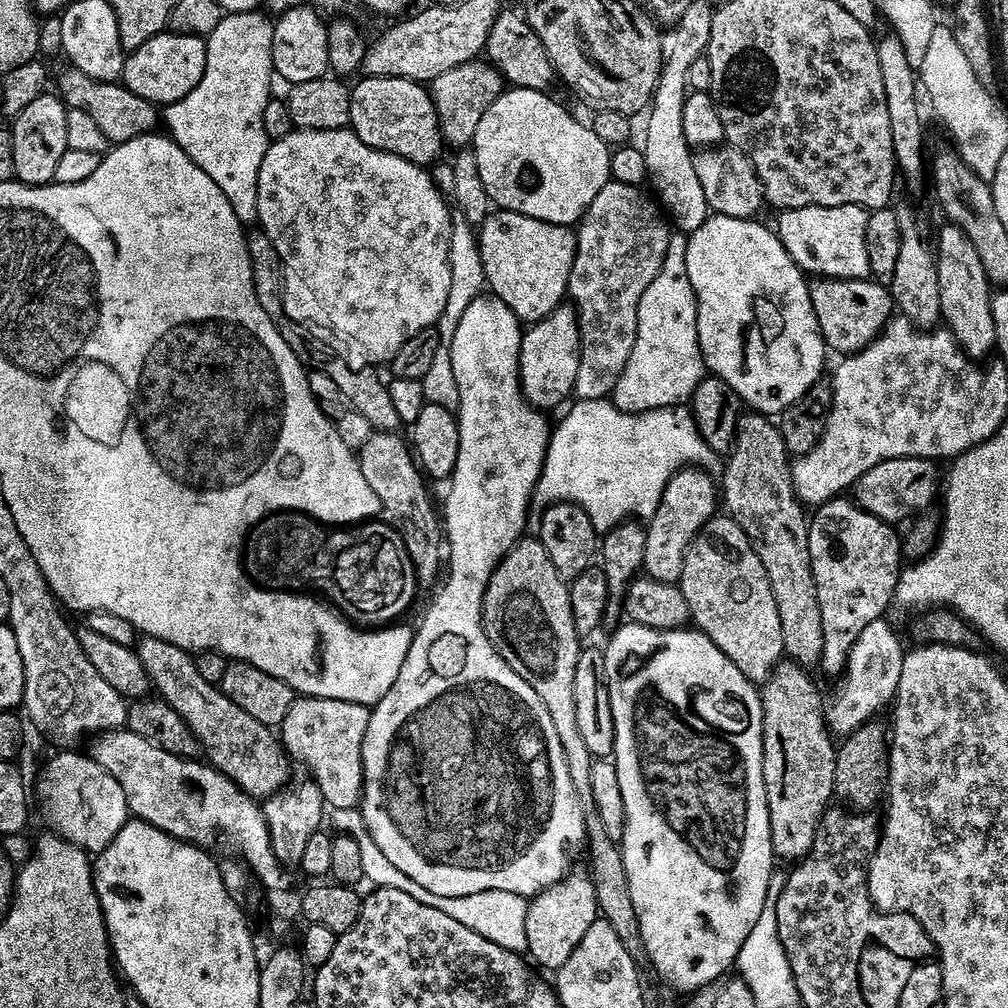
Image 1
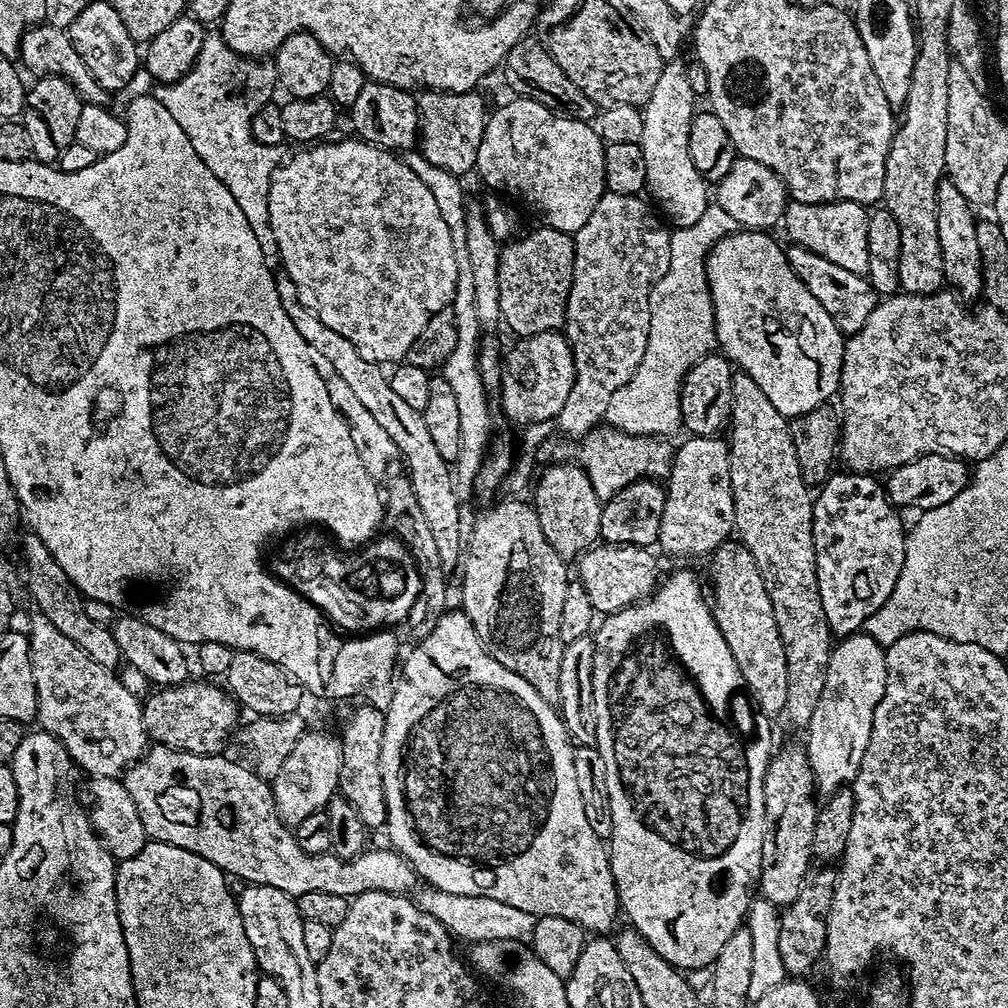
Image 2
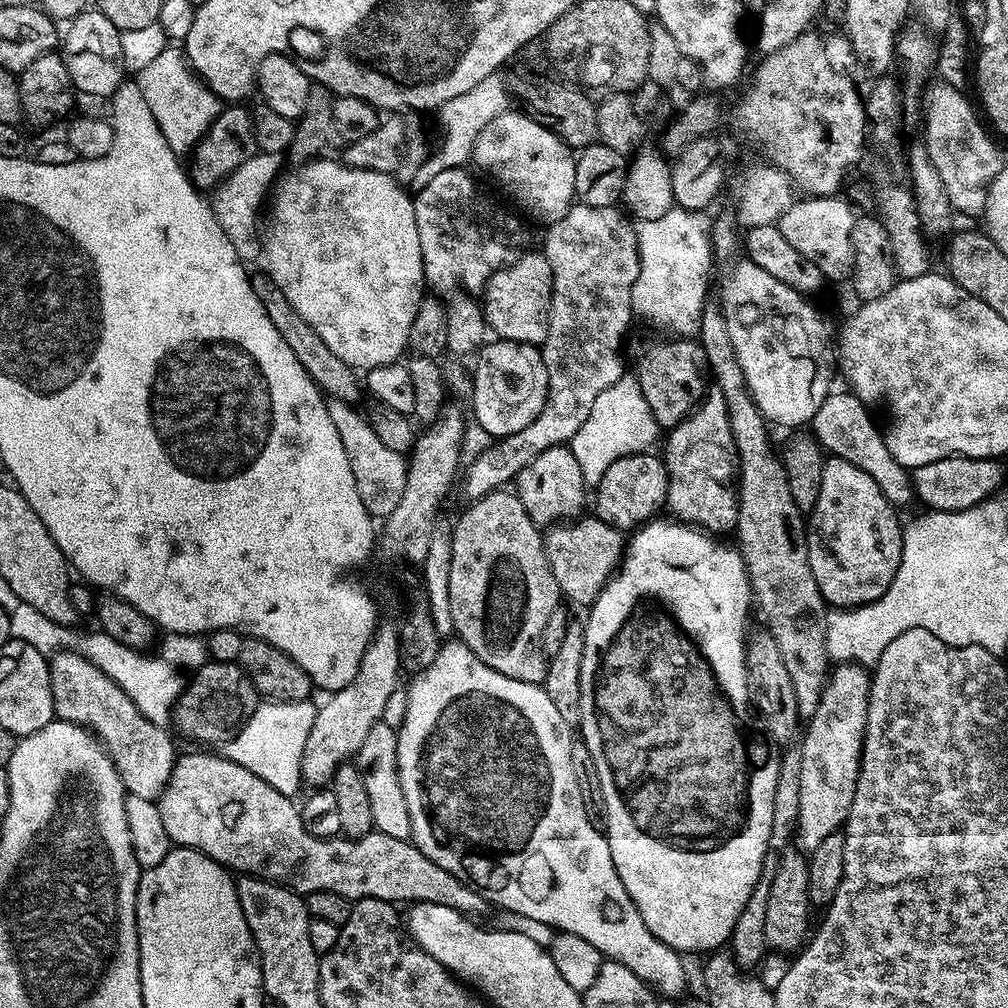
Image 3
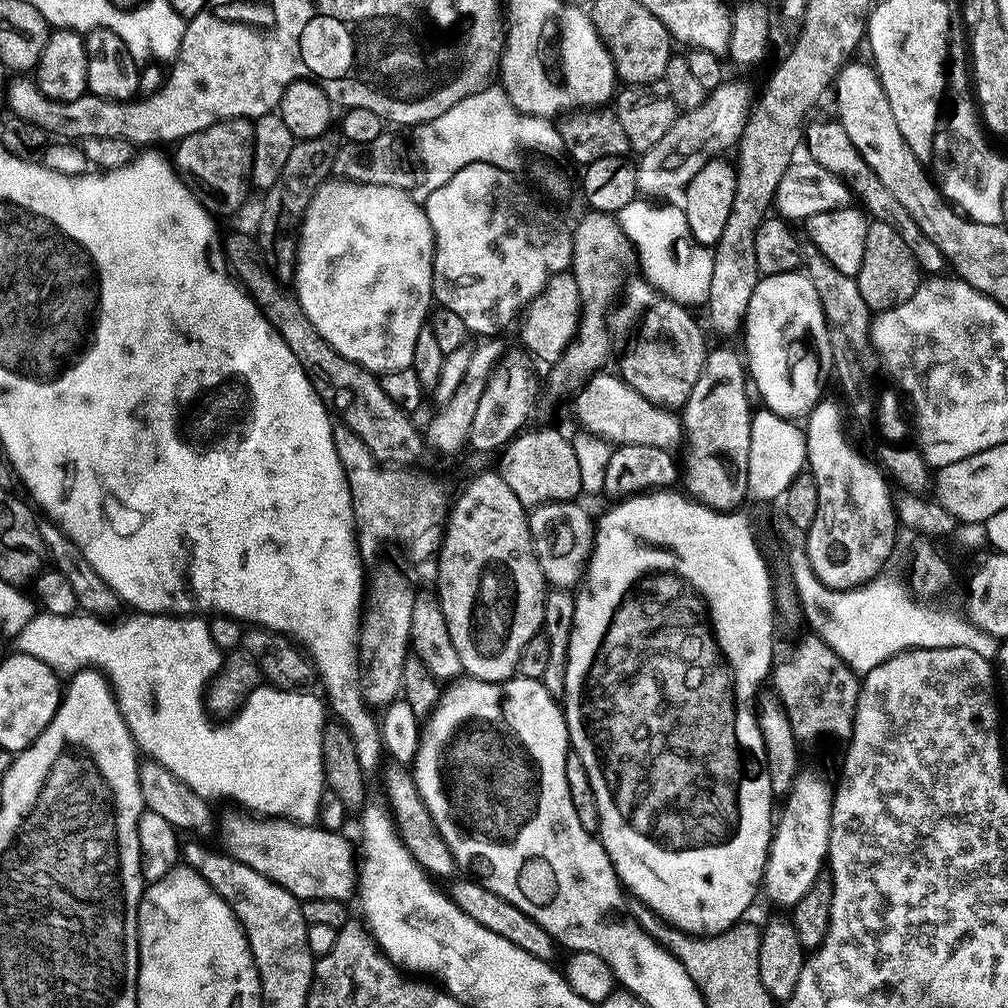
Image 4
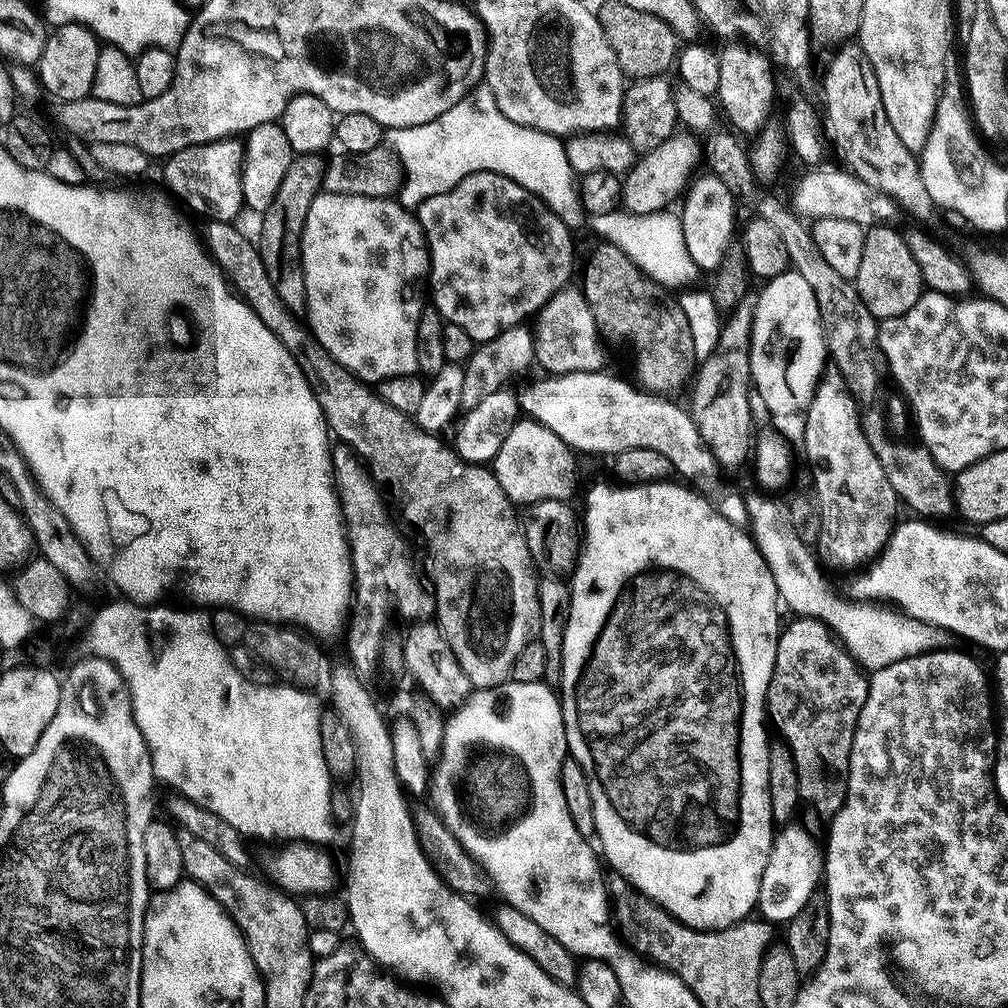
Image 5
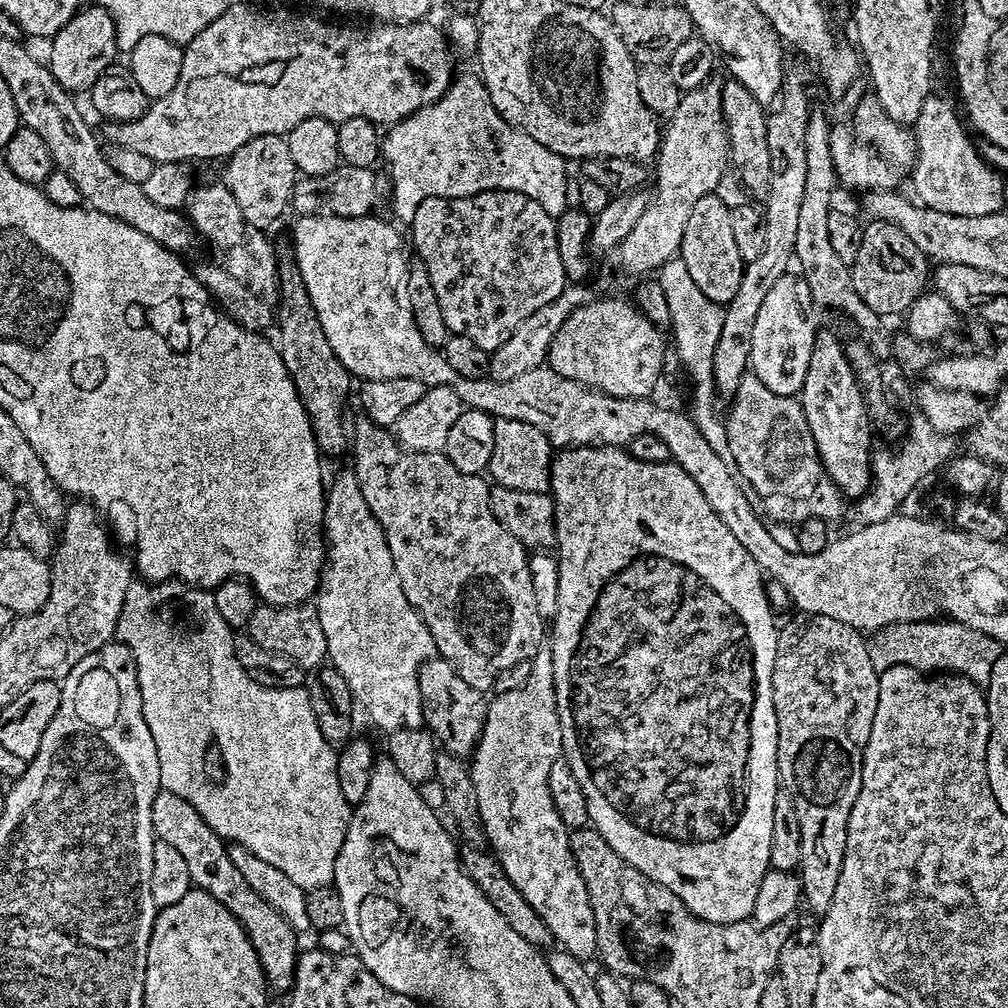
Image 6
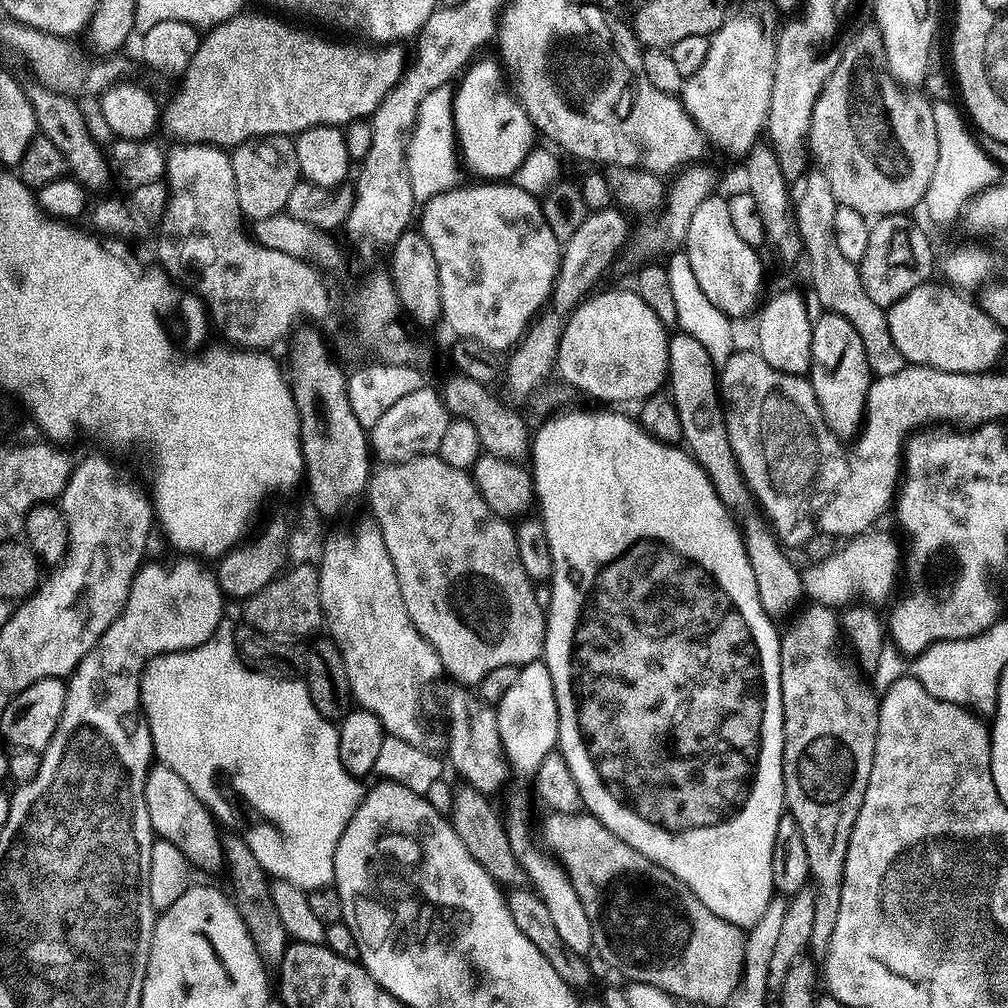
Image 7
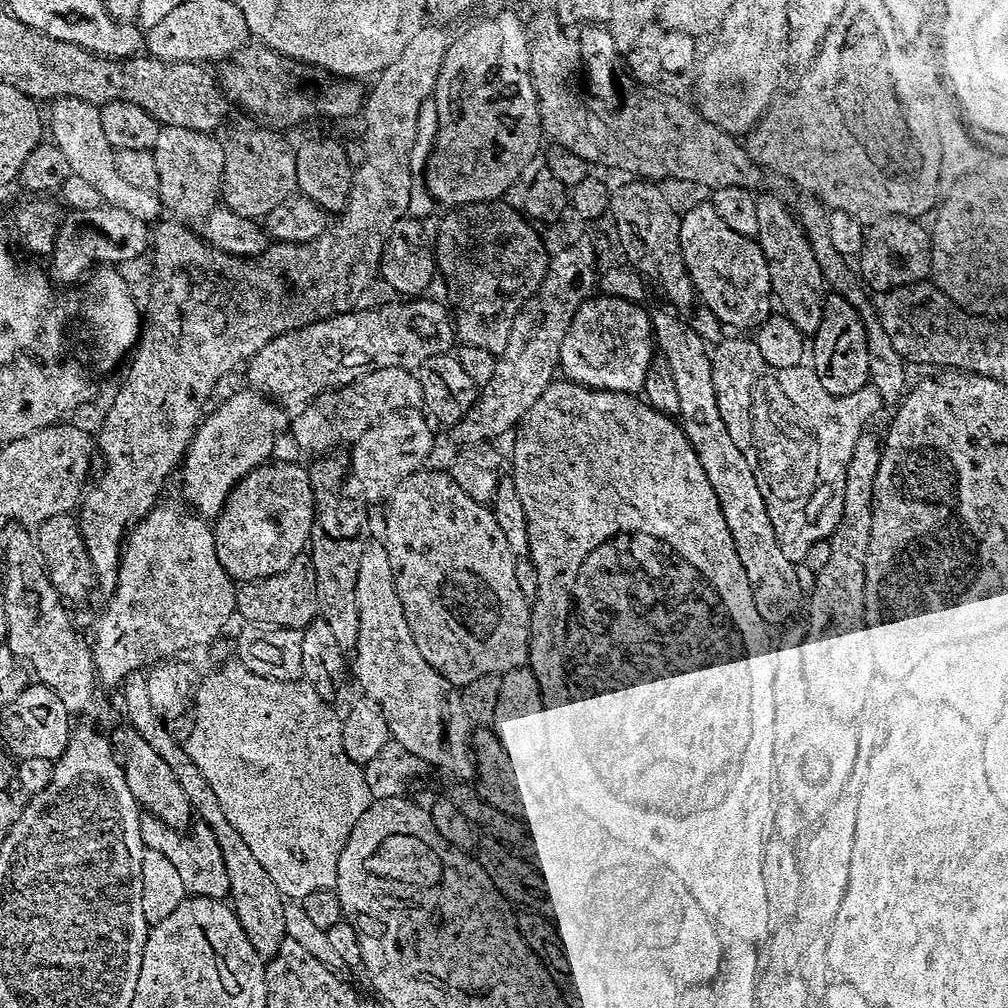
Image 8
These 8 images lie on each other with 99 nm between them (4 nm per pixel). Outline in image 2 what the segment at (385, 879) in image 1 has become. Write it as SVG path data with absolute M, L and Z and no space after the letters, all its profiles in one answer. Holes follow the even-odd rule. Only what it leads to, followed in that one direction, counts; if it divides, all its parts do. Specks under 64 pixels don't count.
M424 886L415 891L414 899L420 909L438 918L457 939L462 938L472 944L513 943L521 942L522 939L525 941L531 937L536 927L537 919L529 912L485 896L450 894Z

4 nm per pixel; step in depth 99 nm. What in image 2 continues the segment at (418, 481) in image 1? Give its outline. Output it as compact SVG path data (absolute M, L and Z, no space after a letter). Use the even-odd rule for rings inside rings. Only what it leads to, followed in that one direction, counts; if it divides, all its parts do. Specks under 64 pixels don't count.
M407 475L387 477L388 496L386 492L386 511L383 523L388 524L387 531L396 539L404 543L410 550L410 554L416 563L416 569L420 572L420 590L414 606L408 611L407 627L414 630L415 639L421 640L440 621L447 611L448 590L444 582L445 565L441 562L441 555L438 553L438 545L434 537L430 535L430 526L426 526L426 518L422 515L422 509L418 506L418 498L414 498L414 490L410 486Z

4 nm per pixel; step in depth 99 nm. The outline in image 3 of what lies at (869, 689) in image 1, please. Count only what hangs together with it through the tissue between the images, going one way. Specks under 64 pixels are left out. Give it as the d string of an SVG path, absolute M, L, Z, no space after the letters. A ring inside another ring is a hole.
M837 663L831 669L814 716L807 721L808 733L799 741L802 748L801 786L798 790L798 812L795 839L799 847L811 850L822 838L833 835L843 825L850 806L856 779L860 777L860 752L864 749L864 719L868 713L870 672L863 664Z

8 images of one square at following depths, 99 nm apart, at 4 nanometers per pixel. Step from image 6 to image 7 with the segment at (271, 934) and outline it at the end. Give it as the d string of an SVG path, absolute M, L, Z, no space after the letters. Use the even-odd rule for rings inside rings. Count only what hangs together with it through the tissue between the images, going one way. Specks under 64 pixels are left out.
M156 762L148 769L144 786L146 814L150 814L150 826L159 839L178 846L193 869L201 868L204 872L221 871L225 867L222 832L212 811L170 770L170 766Z

